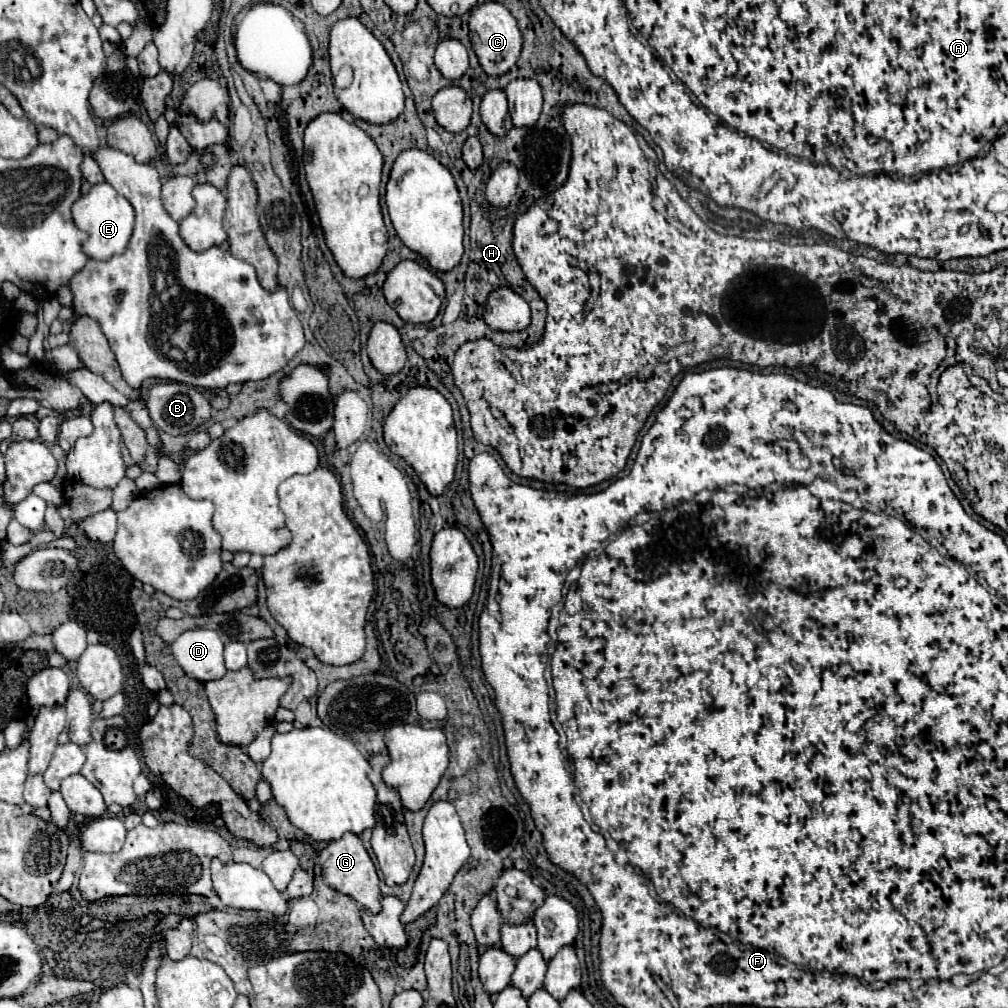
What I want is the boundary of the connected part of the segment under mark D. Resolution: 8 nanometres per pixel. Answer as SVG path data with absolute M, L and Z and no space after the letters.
M188 630L180 634L172 644L172 654L182 670L200 682L216 680L226 674L224 658L222 658L224 644L214 630Z

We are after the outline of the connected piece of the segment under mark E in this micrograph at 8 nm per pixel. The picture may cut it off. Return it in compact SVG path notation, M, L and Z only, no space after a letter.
M108 182L94 184L88 194L82 194L72 204L72 220L80 230L86 230L88 240L82 244L82 250L92 260L110 260L116 254L122 254L128 246L134 228L134 208L120 196Z

